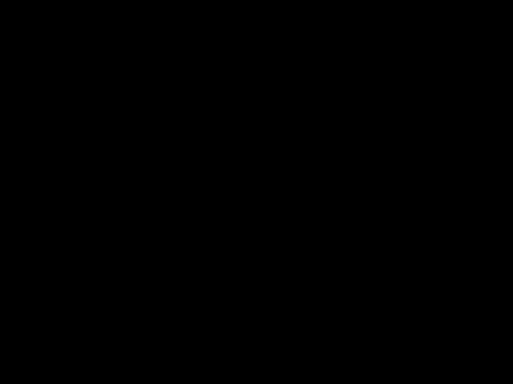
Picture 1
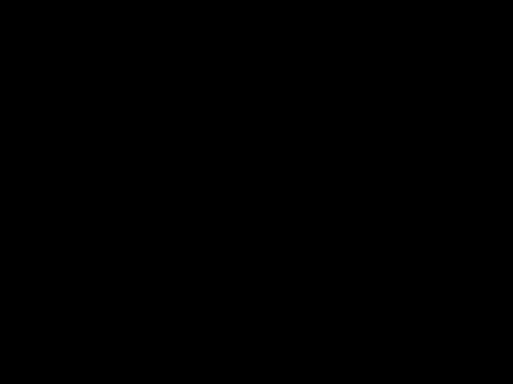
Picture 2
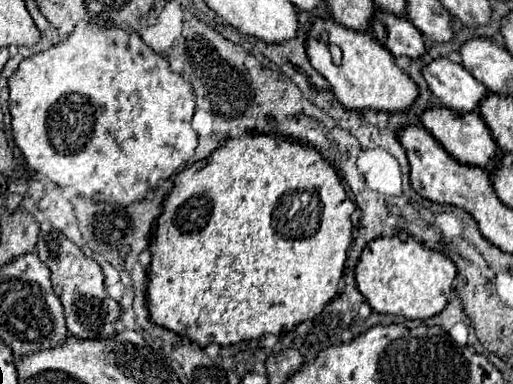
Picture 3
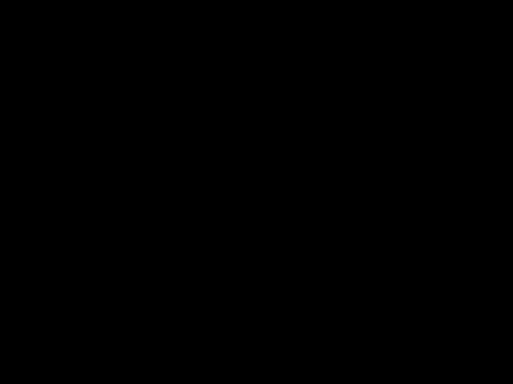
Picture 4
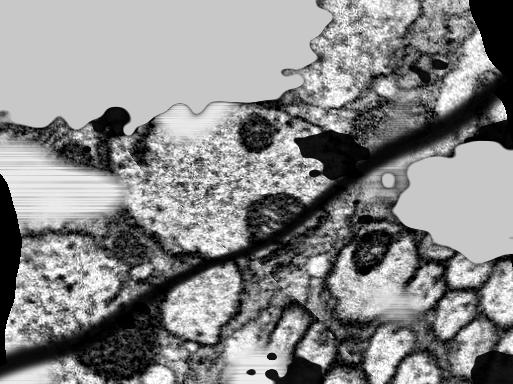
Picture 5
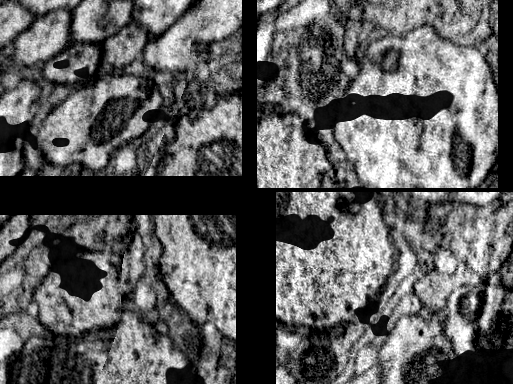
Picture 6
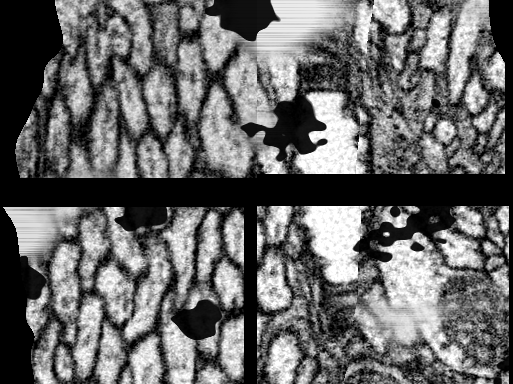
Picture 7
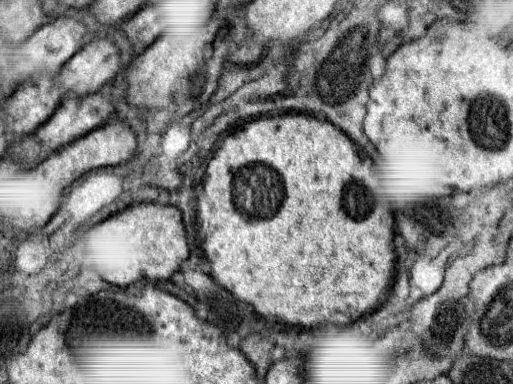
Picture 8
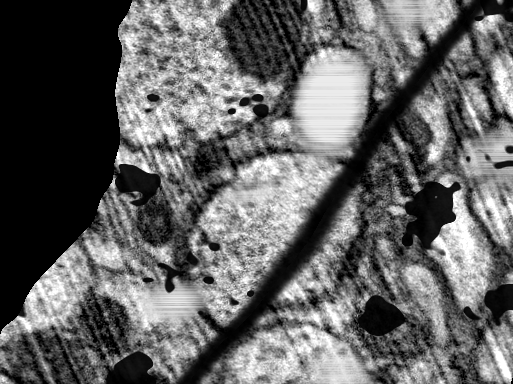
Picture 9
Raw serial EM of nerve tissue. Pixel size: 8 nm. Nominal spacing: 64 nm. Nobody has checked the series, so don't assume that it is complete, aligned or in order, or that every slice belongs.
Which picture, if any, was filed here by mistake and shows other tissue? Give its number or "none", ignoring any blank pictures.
7

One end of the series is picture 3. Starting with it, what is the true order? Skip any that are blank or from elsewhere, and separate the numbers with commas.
3, 8, 5, 6, 9

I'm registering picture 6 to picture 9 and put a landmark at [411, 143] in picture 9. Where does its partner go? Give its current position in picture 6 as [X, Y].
[122, 115]

